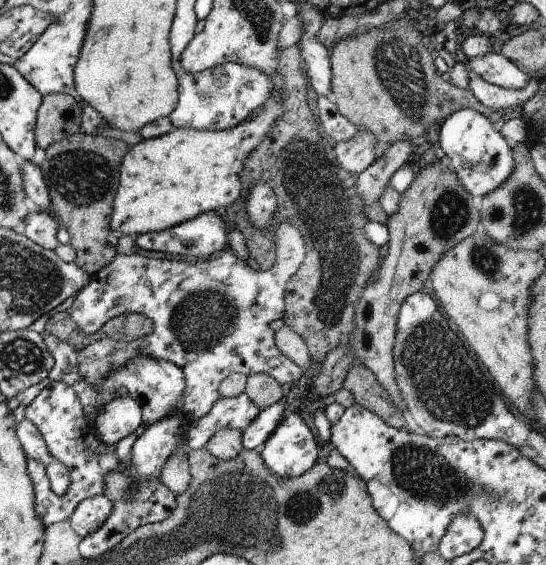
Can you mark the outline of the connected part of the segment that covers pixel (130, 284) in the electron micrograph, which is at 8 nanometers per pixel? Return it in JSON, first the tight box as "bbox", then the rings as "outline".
{"bbox":[69,222,307,421],"outline":[[[291,222],[274,224],[271,231],[276,241],[275,263],[269,270],[263,272],[253,270],[231,251],[208,260],[181,260],[142,252],[131,255],[119,253],[100,273],[93,275],[89,284],[77,294],[69,310],[70,316],[85,333],[97,333],[101,326],[117,316],[140,313],[154,322],[153,332],[131,342],[102,341],[98,345],[84,348],[80,352],[79,362],[81,376],[85,378],[85,382],[91,387],[101,386],[101,380],[109,372],[113,372],[113,368],[125,366],[137,354],[173,362],[185,375],[183,405],[180,408],[184,414],[197,421],[207,416],[209,410],[216,405],[220,399],[220,386],[231,374],[242,373],[247,376],[257,373],[269,374],[281,385],[297,386],[305,382],[302,368],[281,354],[275,346],[273,330],[269,328],[269,322],[281,319],[281,314],[285,310],[283,296],[289,280],[305,260],[307,244],[301,232],[297,230],[297,226]]]}

